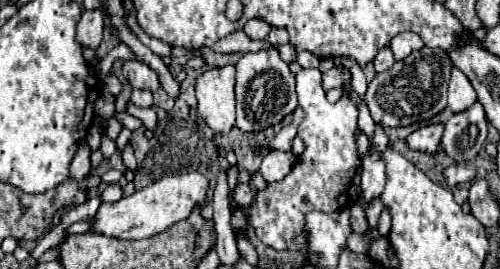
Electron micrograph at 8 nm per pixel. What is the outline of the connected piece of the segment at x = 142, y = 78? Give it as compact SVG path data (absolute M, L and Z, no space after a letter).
M126 60L124 62L124 78L132 84L132 88L140 88L140 90L156 90L160 88L160 82L158 82L158 76L152 68L148 68L144 62L138 62L138 60Z

